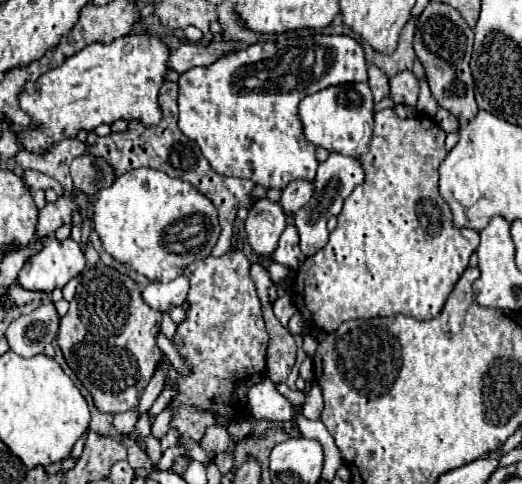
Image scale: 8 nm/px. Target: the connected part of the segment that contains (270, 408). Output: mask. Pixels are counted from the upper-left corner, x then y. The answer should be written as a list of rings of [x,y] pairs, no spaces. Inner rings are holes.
[[[269,377],[247,391],[247,405],[249,413],[257,421],[291,421],[291,417],[295,415],[293,405],[273,387]]]

